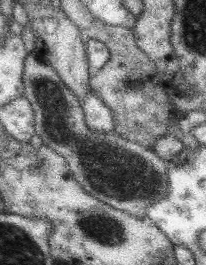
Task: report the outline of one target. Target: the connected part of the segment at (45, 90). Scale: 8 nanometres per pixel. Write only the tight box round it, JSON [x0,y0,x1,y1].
[21,54,167,217]

